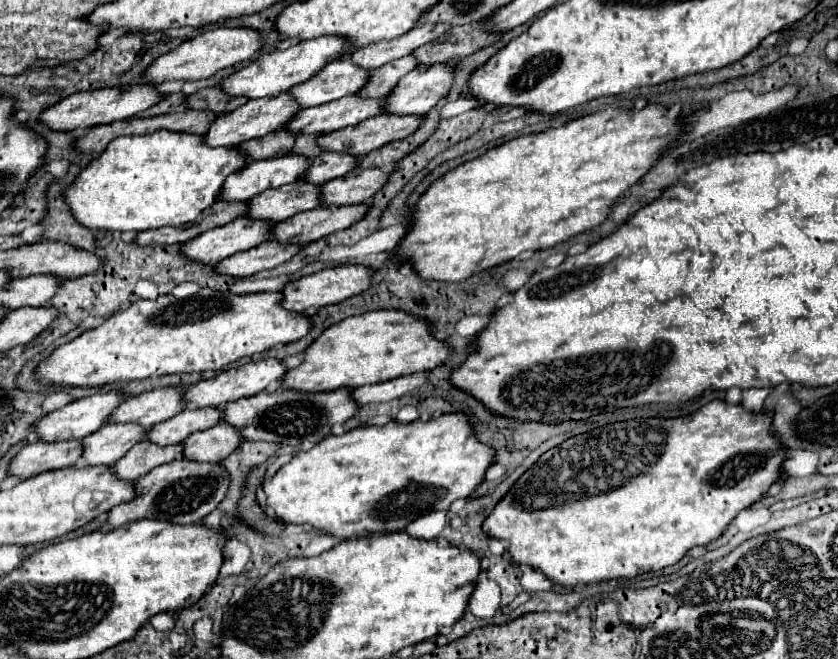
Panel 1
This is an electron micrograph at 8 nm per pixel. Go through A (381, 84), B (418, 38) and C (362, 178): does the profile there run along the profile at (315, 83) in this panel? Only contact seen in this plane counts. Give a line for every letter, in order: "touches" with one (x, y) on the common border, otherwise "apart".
A: touches (364, 84)
B: touches (356, 64)
C: apart

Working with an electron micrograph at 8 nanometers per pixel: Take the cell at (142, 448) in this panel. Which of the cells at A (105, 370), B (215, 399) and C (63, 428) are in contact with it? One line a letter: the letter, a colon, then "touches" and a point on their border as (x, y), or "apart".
A: apart
B: apart
C: apart

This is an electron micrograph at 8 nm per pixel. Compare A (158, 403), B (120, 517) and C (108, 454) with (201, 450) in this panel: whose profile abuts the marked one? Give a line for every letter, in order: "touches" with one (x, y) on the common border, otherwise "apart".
A: apart
B: touches (199, 461)
C: apart

